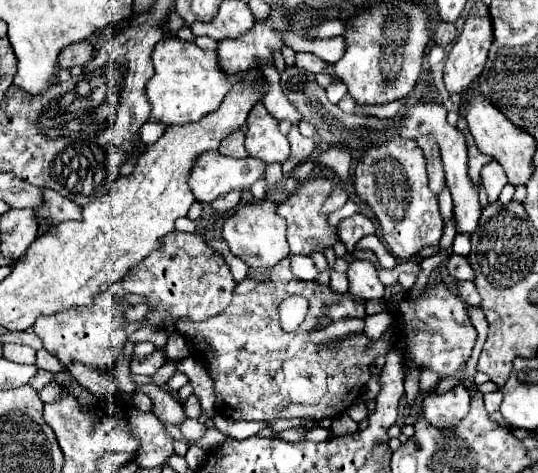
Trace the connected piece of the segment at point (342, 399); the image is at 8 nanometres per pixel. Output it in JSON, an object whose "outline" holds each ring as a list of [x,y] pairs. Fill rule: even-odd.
{"outline":[[[286,256],[282,262],[276,264],[276,268],[270,270],[270,274],[262,280],[262,282],[254,282],[250,280],[250,276],[240,282],[234,290],[234,298],[232,298],[232,306],[224,312],[220,312],[218,316],[204,320],[204,322],[192,322],[192,320],[180,320],[176,324],[176,330],[184,336],[188,336],[190,344],[196,348],[196,358],[198,352],[202,356],[202,364],[206,366],[210,378],[214,380],[214,392],[216,392],[216,412],[224,418],[234,418],[234,420],[272,420],[272,418],[314,418],[314,420],[324,420],[324,418],[336,418],[344,413],[346,408],[360,398],[360,392],[364,388],[364,384],[370,380],[370,362],[380,356],[386,354],[390,348],[390,332],[386,332],[376,344],[372,344],[364,334],[354,334],[348,338],[348,342],[344,342],[344,346],[340,350],[336,350],[336,354],[332,354],[332,350],[320,350],[318,344],[310,344],[306,340],[306,334],[312,330],[312,324],[318,324],[320,318],[320,310],[328,312],[328,300],[332,294],[332,320],[344,318],[344,316],[356,316],[356,318],[364,318],[366,310],[366,300],[354,300],[350,292],[328,292],[330,286],[322,286],[316,282],[306,282],[306,280],[298,280],[292,270],[290,270],[290,258]],[[290,294],[302,294],[310,300],[310,310],[308,316],[304,320],[302,330],[296,332],[284,332],[280,328],[278,322],[278,304],[290,296]]]}

